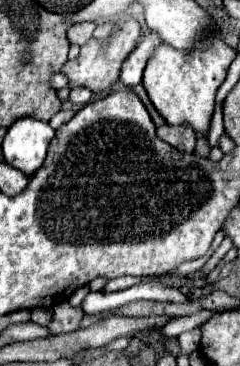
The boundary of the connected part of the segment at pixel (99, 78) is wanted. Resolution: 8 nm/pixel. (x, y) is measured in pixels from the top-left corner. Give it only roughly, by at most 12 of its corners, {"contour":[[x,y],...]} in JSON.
{"contour":[[126,20],[110,40],[90,40],[62,74],[70,88],[108,90],[140,38]]}

